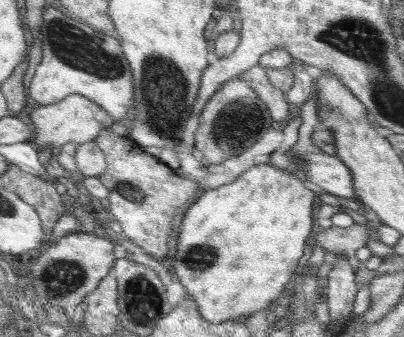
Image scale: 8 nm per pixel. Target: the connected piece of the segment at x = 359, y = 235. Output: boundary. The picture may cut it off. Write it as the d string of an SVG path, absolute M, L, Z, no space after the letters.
M356 222L348 228L332 226L328 230L322 230L316 234L314 242L316 246L321 246L325 252L332 252L335 255L346 255L352 271L356 274L360 260L356 256L356 250L366 246L368 238L374 235L374 230L364 222Z

